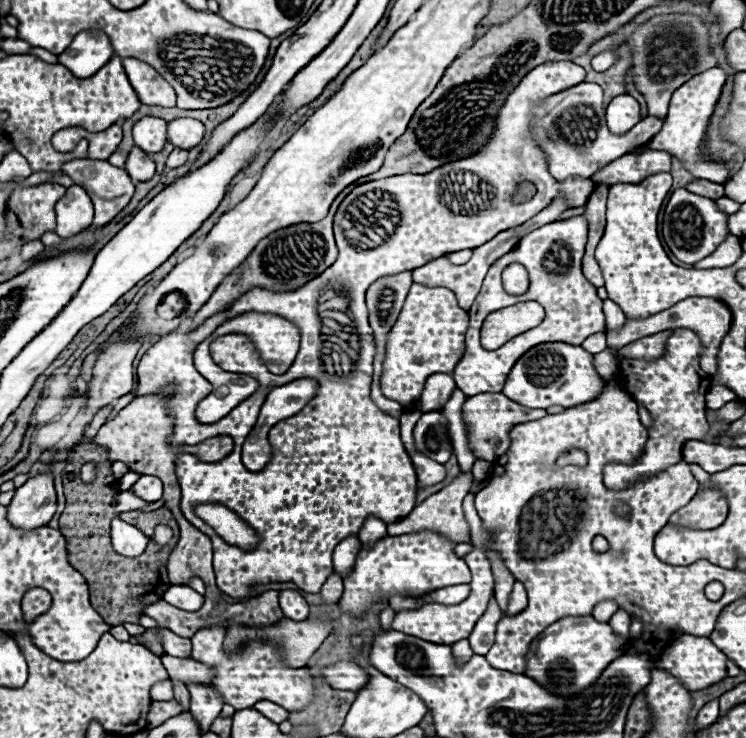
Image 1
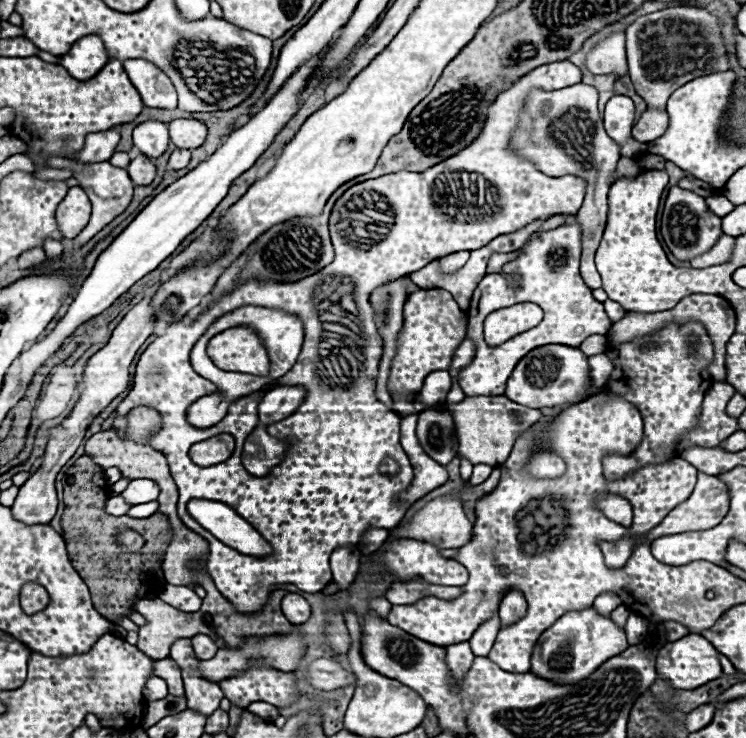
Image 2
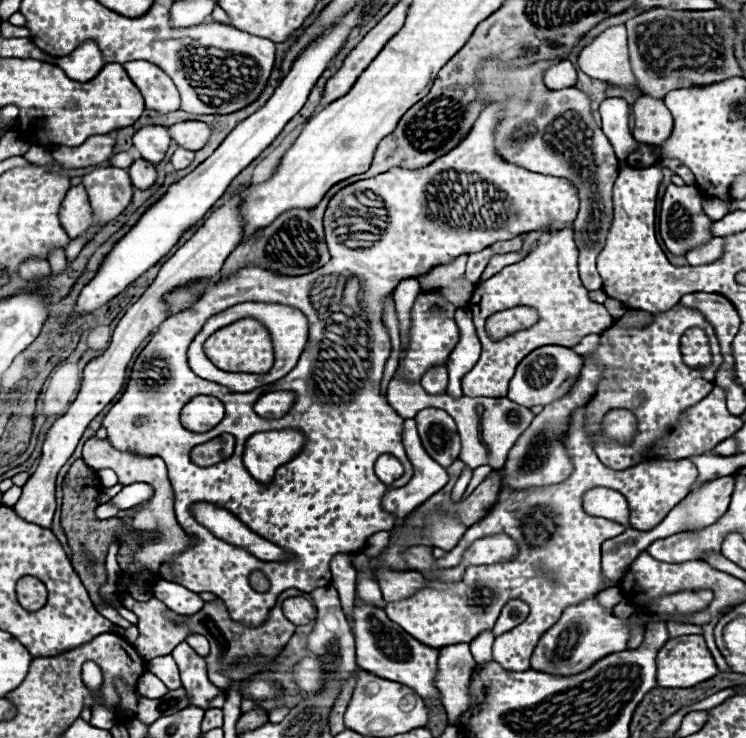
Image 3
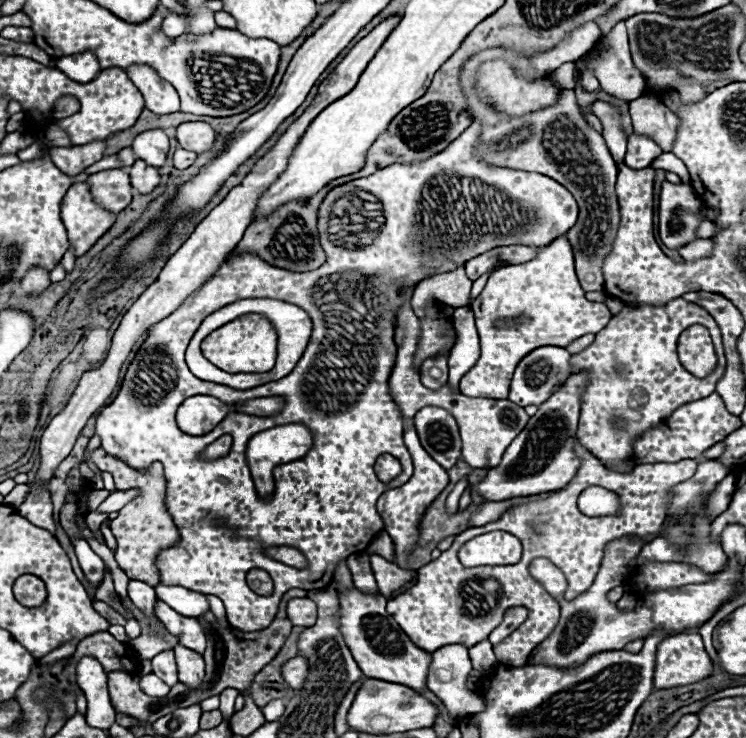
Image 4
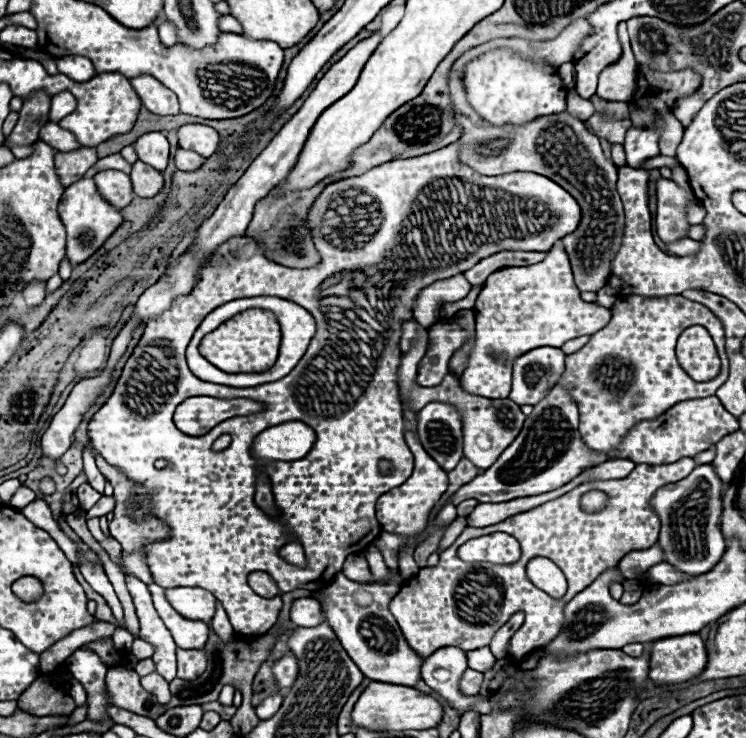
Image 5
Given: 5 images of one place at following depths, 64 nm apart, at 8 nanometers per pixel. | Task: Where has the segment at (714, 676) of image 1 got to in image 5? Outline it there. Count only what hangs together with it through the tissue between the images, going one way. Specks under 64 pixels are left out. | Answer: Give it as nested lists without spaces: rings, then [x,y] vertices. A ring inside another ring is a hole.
[[[698,634],[656,640],[650,654],[650,680],[654,684],[680,684],[698,678],[708,662]]]

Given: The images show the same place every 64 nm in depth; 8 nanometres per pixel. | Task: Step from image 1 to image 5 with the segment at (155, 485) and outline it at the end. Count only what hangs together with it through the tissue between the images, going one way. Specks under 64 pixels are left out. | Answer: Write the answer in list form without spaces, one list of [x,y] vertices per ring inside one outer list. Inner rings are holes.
[[[104,496],[100,498],[100,502],[86,514],[86,518],[90,516],[106,516],[108,512],[112,512],[116,508],[116,498],[114,496]]]

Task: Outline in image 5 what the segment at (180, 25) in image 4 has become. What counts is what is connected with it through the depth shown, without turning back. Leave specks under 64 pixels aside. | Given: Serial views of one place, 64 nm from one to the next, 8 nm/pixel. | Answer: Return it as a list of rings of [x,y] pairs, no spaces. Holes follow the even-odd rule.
[[[162,22],[158,26],[158,30],[160,30],[160,40],[162,40],[164,46],[174,46],[178,42],[178,28],[176,28],[176,24]]]

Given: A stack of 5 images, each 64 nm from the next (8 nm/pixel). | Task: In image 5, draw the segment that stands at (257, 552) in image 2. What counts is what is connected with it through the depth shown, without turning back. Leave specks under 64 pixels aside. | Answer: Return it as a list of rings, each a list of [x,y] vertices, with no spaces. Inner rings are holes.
[[[292,540],[292,542],[288,542],[286,546],[280,548],[280,556],[282,556],[286,562],[302,568],[305,567],[306,558],[304,550],[302,546],[300,546],[300,542],[296,542],[296,540]]]

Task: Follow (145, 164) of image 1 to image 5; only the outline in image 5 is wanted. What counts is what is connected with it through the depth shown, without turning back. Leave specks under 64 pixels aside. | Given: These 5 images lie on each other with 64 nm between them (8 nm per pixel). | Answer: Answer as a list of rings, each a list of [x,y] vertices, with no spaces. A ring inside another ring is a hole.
[[[140,160],[136,164],[132,164],[130,178],[132,178],[134,194],[140,196],[140,198],[152,198],[164,186],[162,174],[156,168],[152,168],[152,166],[148,166],[148,164],[140,162]]]

